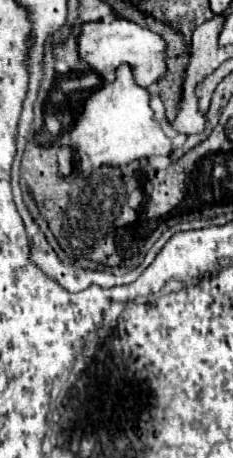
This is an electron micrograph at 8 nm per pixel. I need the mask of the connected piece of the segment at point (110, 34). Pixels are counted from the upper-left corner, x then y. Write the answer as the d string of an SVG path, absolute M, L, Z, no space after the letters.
M125 18L87 22L81 28L81 36L79 36L79 56L81 56L81 60L85 60L105 82L113 82L115 80L115 70L121 64L129 64L129 66L133 66L135 82L139 86L143 86L143 88L153 86L167 72L165 50L167 50L167 44L157 32L153 32L149 28L143 28L143 26L139 26L131 20L125 20Z

